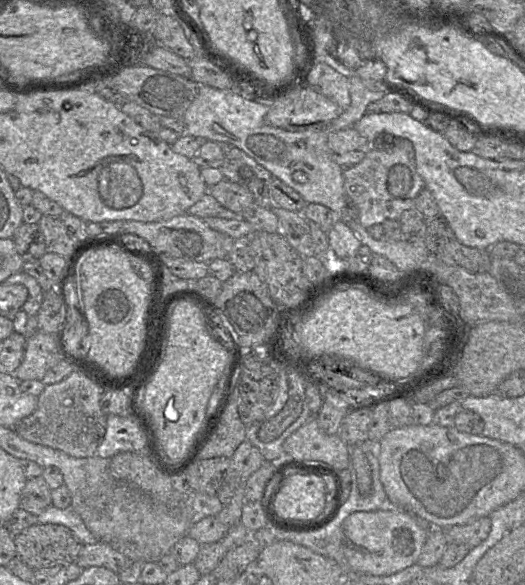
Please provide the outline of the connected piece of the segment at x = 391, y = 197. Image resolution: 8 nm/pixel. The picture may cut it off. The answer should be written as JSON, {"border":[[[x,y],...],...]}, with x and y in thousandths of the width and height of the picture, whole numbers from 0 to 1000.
{"border":[[[752,238],[739,253],[707,253],[682,280],[655,287],[657,333],[682,357],[682,381],[695,391],[728,383],[737,374],[760,376],[766,364],[789,356],[790,340],[810,321],[792,291],[787,246],[773,238]]]}

